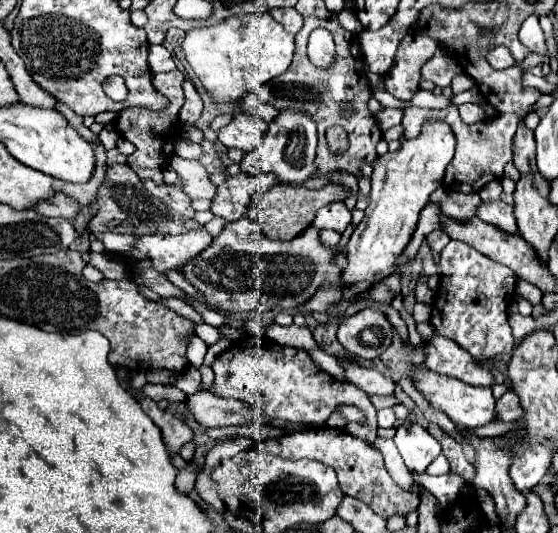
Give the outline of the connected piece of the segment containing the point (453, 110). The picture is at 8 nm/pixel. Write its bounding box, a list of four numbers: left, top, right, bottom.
[402,106,520,194]

